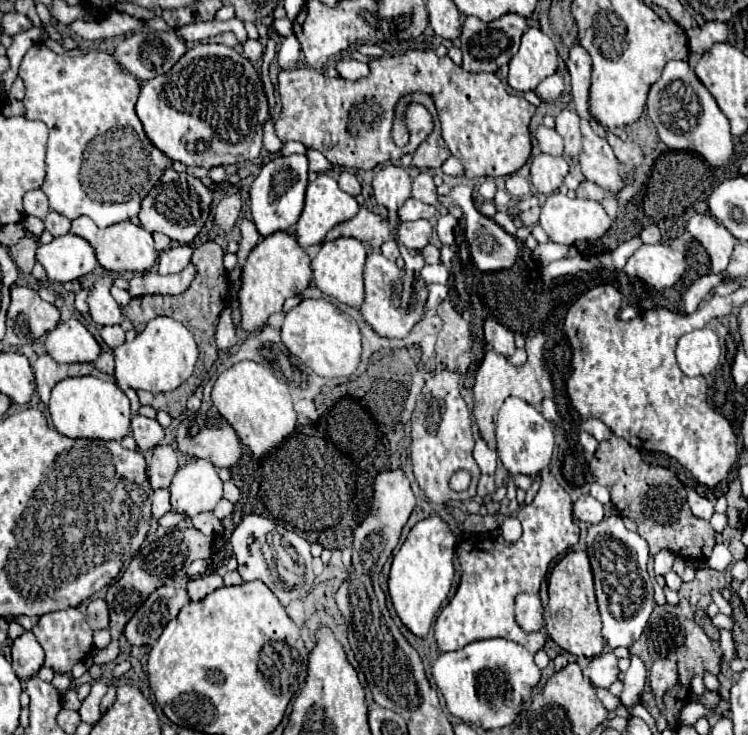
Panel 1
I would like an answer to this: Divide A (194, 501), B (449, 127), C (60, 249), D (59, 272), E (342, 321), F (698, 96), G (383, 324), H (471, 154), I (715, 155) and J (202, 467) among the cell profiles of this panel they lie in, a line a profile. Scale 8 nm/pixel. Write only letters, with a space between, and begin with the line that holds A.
A J
B H
C D
E
F I
G

